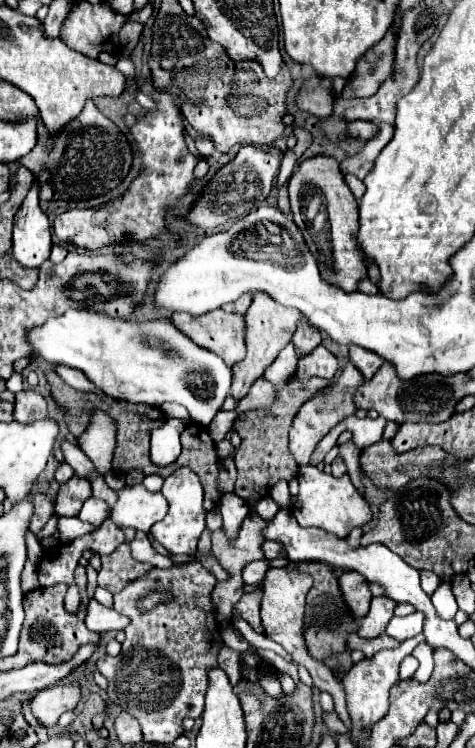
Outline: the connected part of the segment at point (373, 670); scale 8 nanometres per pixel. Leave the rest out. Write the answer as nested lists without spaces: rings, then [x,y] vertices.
[[[422,634],[404,640],[398,648],[394,650],[380,650],[378,654],[374,654],[372,658],[364,658],[360,662],[356,662],[344,676],[342,676],[342,684],[346,690],[346,702],[348,702],[348,714],[354,722],[352,732],[362,732],[364,726],[374,726],[380,718],[384,718],[384,714],[388,712],[388,692],[390,688],[400,680],[398,678],[398,670],[400,670],[400,662],[412,654],[412,650],[422,644],[426,638]]]

